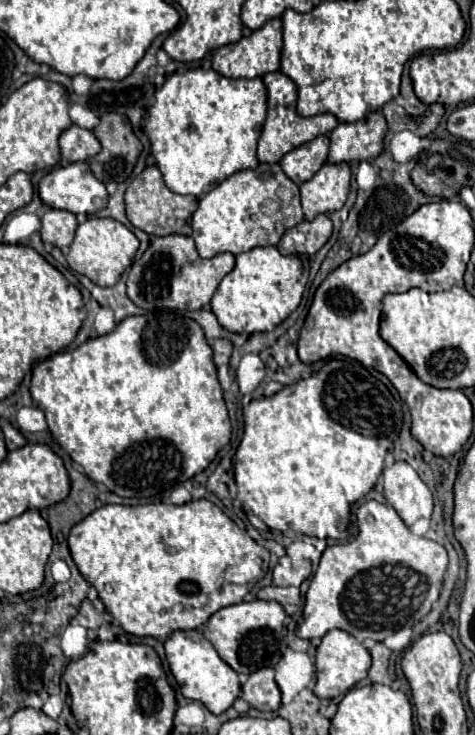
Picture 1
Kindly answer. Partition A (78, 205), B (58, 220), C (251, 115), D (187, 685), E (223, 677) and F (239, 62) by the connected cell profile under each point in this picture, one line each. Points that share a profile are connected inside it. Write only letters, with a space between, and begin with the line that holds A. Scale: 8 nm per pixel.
A
B
C
D E
F

